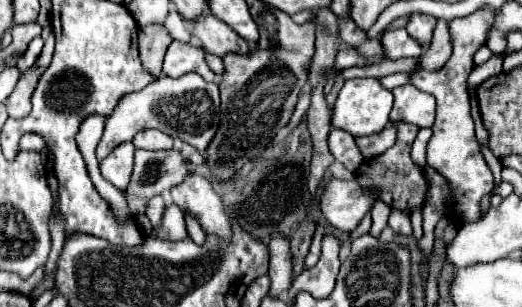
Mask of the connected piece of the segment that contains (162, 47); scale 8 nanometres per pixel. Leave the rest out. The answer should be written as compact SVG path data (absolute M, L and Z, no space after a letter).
M146 25L140 28L138 38L139 57L143 61L143 67L155 77L161 75L163 57L165 57L167 45L171 43L167 29L159 25Z

